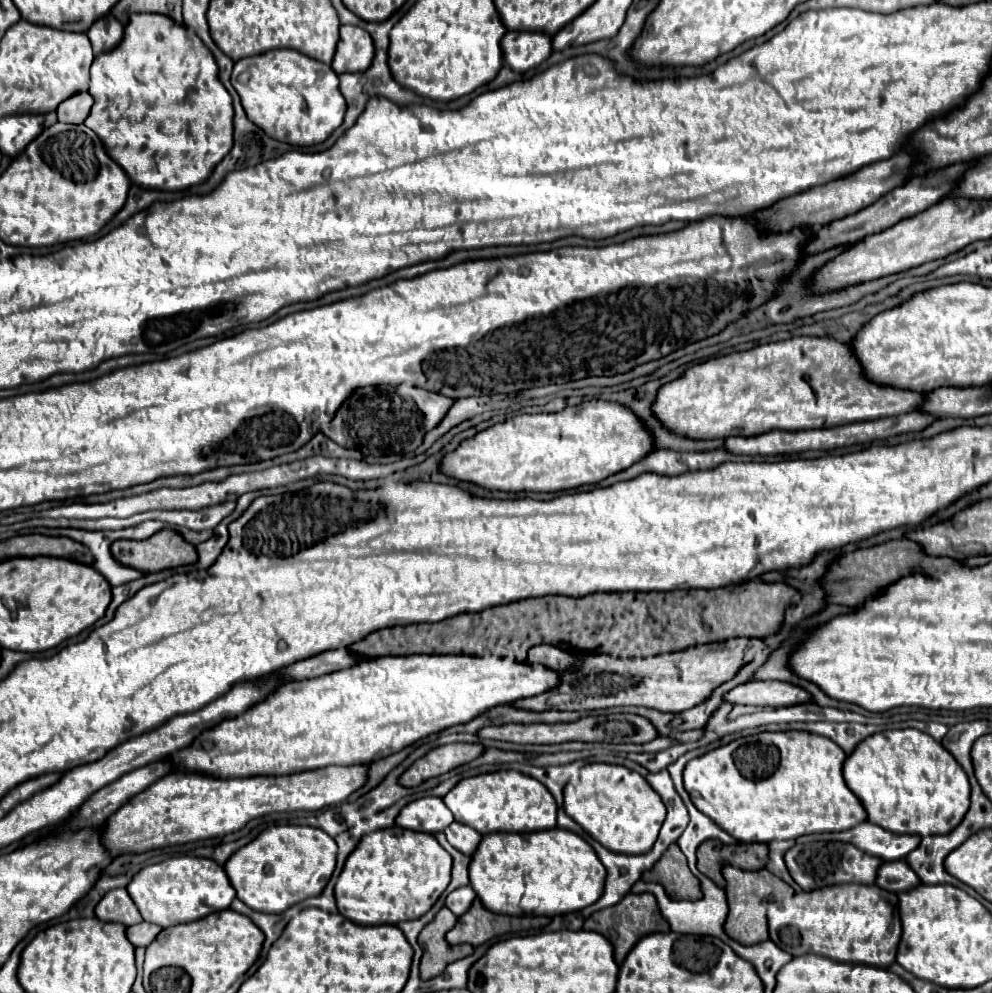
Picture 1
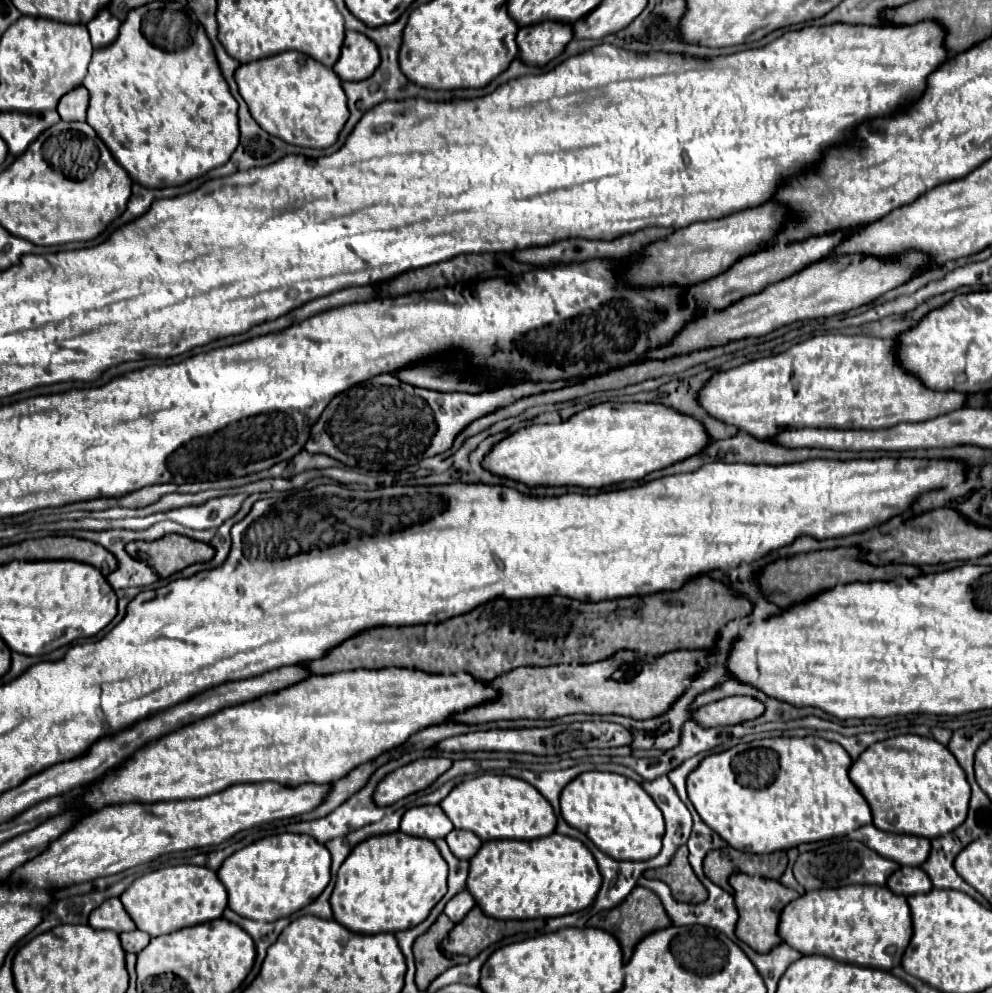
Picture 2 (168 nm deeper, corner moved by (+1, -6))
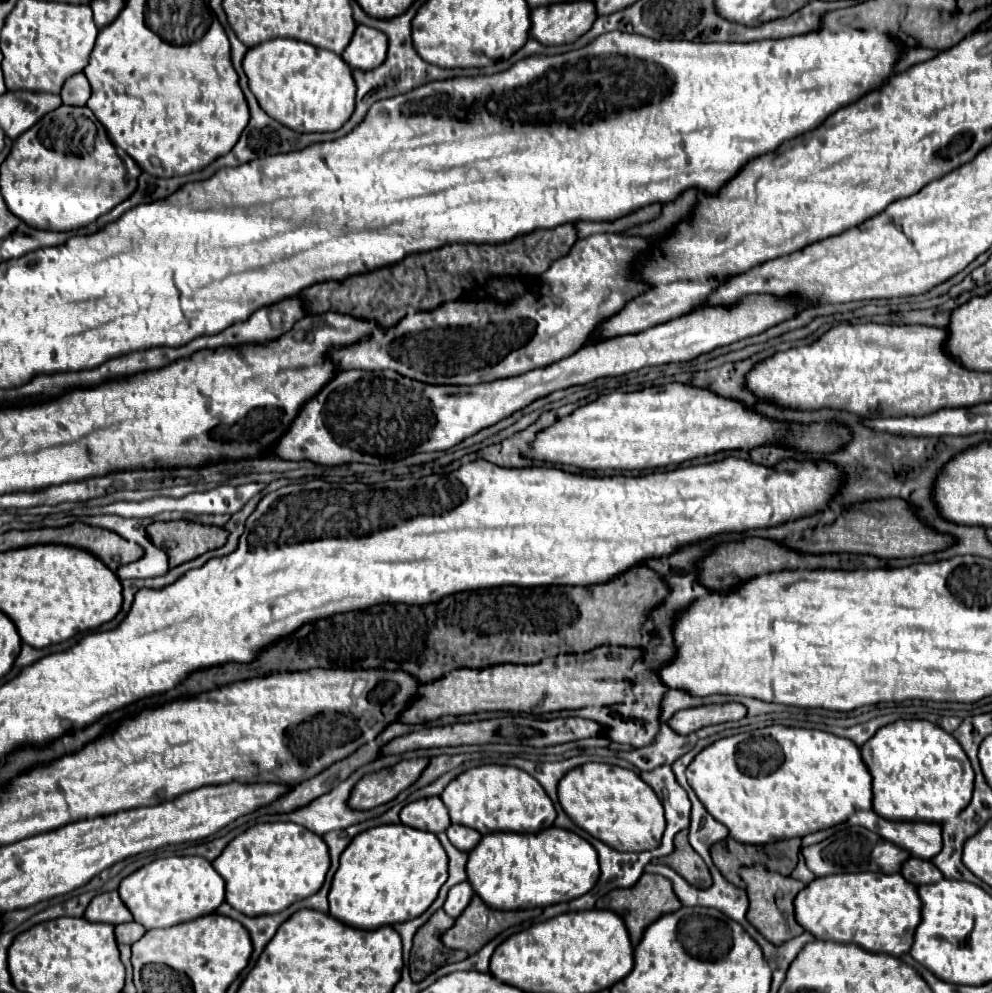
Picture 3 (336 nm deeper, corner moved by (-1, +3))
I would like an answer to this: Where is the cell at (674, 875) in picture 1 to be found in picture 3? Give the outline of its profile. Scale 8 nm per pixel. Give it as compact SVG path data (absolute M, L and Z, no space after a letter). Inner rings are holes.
M680 831L674 837L674 851L660 859L664 865L672 867L680 877L684 877L690 885L704 889L712 885L710 871L702 857L690 847L688 843L688 831Z

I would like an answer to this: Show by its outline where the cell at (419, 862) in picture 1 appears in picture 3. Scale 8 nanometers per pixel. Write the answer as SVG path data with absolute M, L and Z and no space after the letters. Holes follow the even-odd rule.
M402 823L378 825L354 837L354 841L342 853L340 867L334 875L332 889L328 895L330 915L338 917L342 923L364 929L410 921L414 917L420 917L434 903L434 897L438 897L438 889L446 883L446 877L448 877L448 857L434 833L418 831Z

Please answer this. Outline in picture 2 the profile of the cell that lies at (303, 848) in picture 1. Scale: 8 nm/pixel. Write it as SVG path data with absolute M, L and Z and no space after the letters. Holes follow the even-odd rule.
M274 834L224 860L216 872L228 892L228 908L252 920L274 922L316 900L330 882L328 848L308 834Z

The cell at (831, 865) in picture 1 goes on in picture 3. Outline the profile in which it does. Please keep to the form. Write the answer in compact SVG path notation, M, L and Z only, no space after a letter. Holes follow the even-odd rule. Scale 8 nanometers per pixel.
M846 827L832 837L824 839L822 843L810 845L802 849L808 869L816 877L824 875L838 875L838 873L860 873L860 871L880 871L880 873L898 873L902 863L910 857L904 849L896 847L894 843L882 839L880 835L864 829L864 827Z

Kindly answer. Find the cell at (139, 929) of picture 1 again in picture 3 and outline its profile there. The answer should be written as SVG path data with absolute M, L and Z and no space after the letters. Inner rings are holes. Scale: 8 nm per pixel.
M132 921L132 923L122 923L122 925L116 925L116 941L118 943L128 943L128 945L132 945L132 943L136 943L138 939L142 939L144 937L144 933L146 933L146 929L142 927L142 925L138 925L136 921Z

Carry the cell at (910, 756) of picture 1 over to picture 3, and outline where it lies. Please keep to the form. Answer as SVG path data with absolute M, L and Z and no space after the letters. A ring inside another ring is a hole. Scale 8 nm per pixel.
M930 721L890 723L860 747L872 775L872 809L890 821L944 823L956 817L972 799L974 771L958 741Z

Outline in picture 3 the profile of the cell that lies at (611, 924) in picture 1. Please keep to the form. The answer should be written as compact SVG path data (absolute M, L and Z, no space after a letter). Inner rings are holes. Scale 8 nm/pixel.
M644 873L644 875L640 877L640 881L638 881L634 887L612 891L610 895L606 895L606 897L598 903L598 907L610 909L610 911L614 911L616 915L620 915L620 917L624 919L626 929L628 929L628 933L630 933L630 941L632 941L632 945L636 947L636 945L640 943L642 933L646 931L648 925L652 925L656 919L660 919L660 917L666 915L666 913L678 911L678 909L682 907L682 903L680 903L678 897L674 895L672 885L670 885L670 881L668 881L666 877Z

